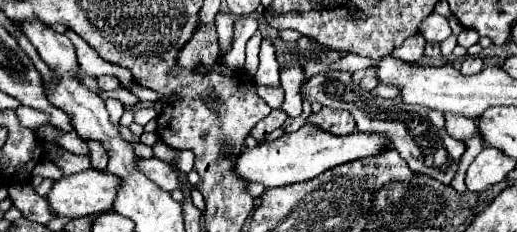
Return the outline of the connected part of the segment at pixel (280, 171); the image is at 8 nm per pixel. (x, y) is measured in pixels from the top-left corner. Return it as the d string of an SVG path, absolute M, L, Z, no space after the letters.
M306 122L300 130L292 134L284 134L274 142L260 142L254 148L244 148L240 156L234 160L234 172L238 174L238 178L246 182L260 182L266 188L288 186L288 184L312 180L314 176L338 164L372 156L374 152L380 152L386 146L390 146L388 140L378 134L354 132L348 136L330 136L328 132L322 132L320 128L314 128L312 124Z

